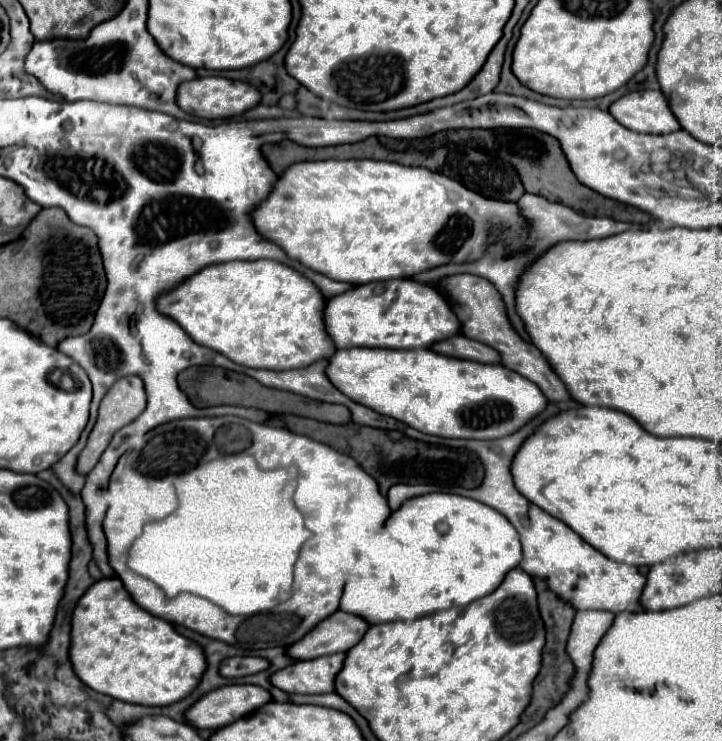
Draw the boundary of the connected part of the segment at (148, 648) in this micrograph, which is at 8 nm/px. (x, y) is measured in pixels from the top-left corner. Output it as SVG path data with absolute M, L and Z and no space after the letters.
M100 579L78 599L70 635L70 661L78 679L118 701L148 707L172 705L192 693L206 669L200 645L136 605L120 579Z

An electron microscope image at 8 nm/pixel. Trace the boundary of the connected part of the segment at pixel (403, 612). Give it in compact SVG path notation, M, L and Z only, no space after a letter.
M426 493L404 501L390 513L386 523L370 533L366 549L346 571L346 583L340 599L340 609L354 613L374 623L388 623L400 619L418 619L450 607L464 607L478 597L492 593L504 575L518 567L522 559L520 537L516 529L498 513L476 499L452 493Z

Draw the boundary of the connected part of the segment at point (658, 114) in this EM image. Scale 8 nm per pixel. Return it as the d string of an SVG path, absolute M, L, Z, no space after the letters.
M632 91L616 99L608 113L630 131L638 133L672 133L680 125L660 91Z

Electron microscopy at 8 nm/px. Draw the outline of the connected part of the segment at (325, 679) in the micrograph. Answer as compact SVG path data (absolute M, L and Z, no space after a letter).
M334 653L310 661L296 661L270 675L274 687L286 693L332 693L334 677L344 665L346 653Z

